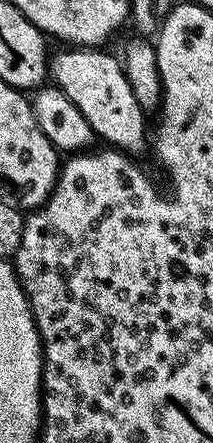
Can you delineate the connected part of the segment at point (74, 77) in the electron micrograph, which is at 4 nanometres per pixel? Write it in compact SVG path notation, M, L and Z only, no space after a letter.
M61 48L51 58L51 78L60 90L83 112L87 124L91 124L94 135L110 147L124 150L126 154L136 155L141 145L146 145L146 111L135 100L131 84L127 80L120 57L104 54L101 48Z

